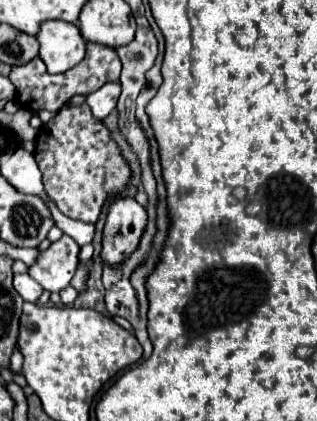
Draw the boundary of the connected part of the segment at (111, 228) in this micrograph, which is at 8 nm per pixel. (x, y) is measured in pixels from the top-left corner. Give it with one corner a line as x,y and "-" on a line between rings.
134,198
116,200
106,218
106,230
102,238
100,258
102,264
122,264
136,252
140,236
144,234
148,216
146,208
140,206

